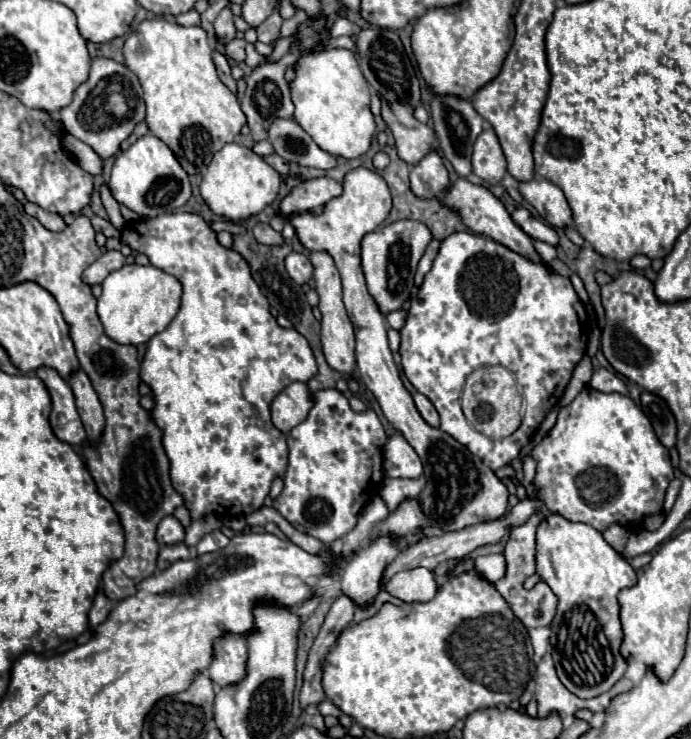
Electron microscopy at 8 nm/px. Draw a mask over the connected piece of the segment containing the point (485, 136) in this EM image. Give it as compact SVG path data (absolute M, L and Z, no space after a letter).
M492 128L484 130L474 144L472 172L490 184L498 184L506 174L506 158Z

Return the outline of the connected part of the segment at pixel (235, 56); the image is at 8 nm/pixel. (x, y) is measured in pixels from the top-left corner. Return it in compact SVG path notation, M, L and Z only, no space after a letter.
M234 38L232 42L226 44L226 58L234 60L234 62L244 62L246 60L246 40L244 38Z

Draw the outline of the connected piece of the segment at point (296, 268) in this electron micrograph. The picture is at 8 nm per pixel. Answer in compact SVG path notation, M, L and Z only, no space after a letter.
M300 252L288 254L288 258L286 258L286 270L288 270L290 278L296 284L306 284L312 278L312 274L314 274L314 266L312 266L310 258L304 256L304 254L300 254Z

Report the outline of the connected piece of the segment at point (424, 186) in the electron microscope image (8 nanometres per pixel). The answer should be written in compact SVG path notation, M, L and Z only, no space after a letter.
M434 150L428 154L420 164L410 168L410 190L414 196L428 200L432 196L438 196L444 192L444 188L450 184L448 170L442 164L442 158Z

